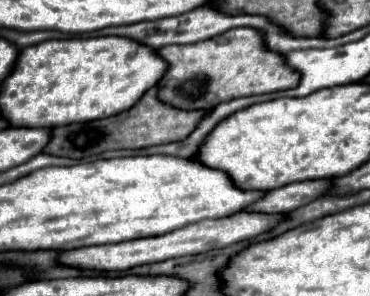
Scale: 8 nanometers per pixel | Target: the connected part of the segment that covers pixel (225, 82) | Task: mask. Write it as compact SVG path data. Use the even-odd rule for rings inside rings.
M238 27L218 37L194 43L194 45L170 45L156 49L156 55L168 63L164 77L158 81L158 99L170 107L184 111L212 109L216 103L224 103L238 97L276 93L298 85L300 75L286 67L284 57L266 51L262 33Z

